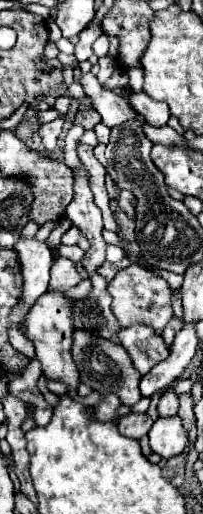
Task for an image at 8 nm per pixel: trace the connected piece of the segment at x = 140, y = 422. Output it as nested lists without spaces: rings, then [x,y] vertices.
[[[128,414],[124,418],[120,418],[120,424],[118,424],[118,430],[122,436],[128,436],[128,438],[142,438],[144,434],[150,432],[154,420],[146,414]]]

